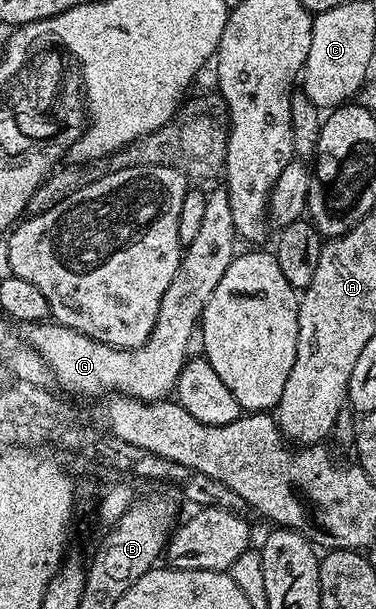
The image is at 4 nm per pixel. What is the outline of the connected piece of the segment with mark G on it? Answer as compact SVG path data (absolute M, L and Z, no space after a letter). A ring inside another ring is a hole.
M224 188L211 189L204 204L204 221L192 244L185 247L176 276L172 276L172 284L168 284L168 292L164 292L150 338L134 350L121 350L97 342L53 320L21 323L16 333L33 350L40 352L42 359L50 366L53 381L58 381L64 389L74 394L99 399L113 394L127 394L141 402L169 399L175 393L180 372L188 361L188 335L200 323L208 300L212 300L212 292L216 292L216 284L220 284L224 272L228 272L228 264L232 264L236 257L234 242L236 231L232 208L228 204L228 192Z

